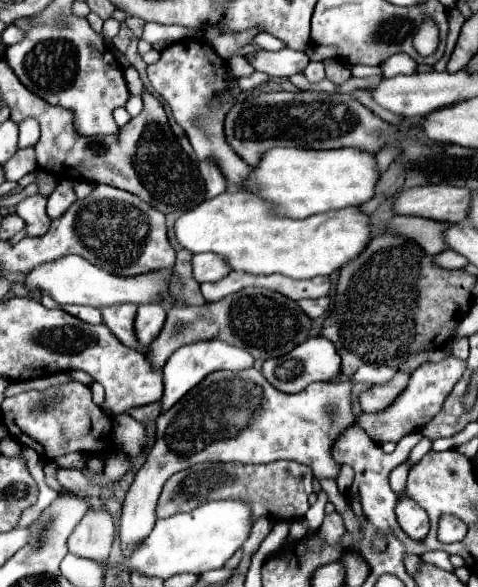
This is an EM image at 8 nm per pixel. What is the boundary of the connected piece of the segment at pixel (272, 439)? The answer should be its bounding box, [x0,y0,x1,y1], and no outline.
[119,368,357,558]

